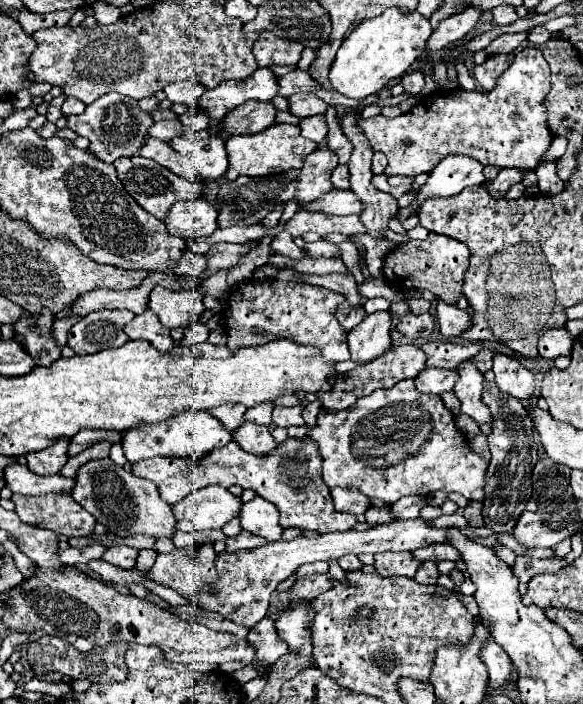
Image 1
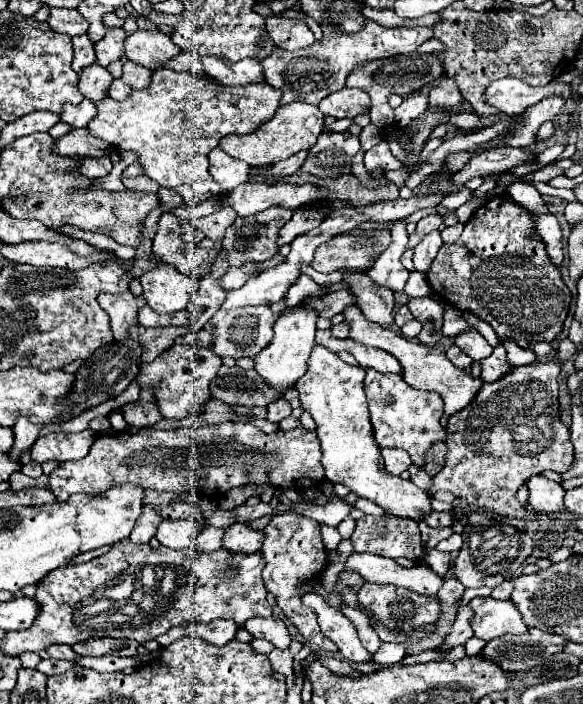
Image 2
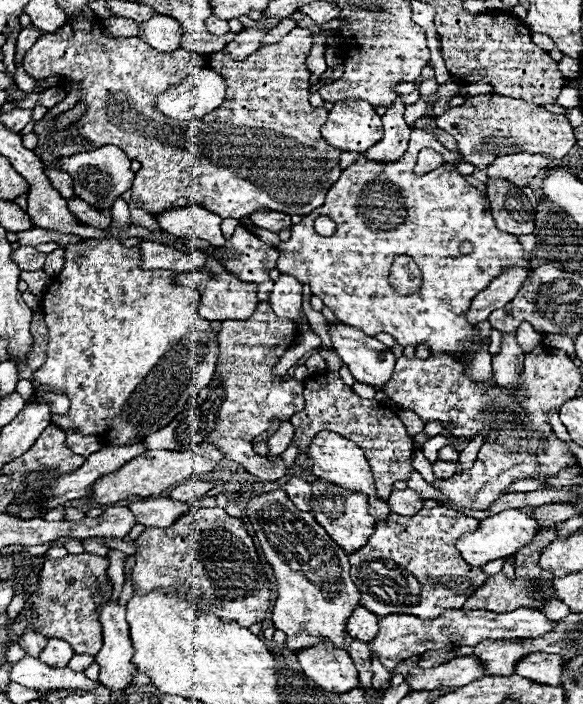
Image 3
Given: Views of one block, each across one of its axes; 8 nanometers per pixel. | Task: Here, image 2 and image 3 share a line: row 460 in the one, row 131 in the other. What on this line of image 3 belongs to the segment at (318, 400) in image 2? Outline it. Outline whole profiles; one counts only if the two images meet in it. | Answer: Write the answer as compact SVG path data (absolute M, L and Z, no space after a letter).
M346 98L330 110L322 136L340 150L362 154L382 140L382 120L368 102Z

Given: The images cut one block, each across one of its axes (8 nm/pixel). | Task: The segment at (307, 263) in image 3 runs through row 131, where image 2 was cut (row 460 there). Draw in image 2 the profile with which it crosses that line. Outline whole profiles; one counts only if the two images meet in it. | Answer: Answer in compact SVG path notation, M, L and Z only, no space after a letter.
M372 368L366 370L366 396L368 396L368 406L370 406L370 420L374 428L374 438L380 448L404 448L412 462L416 466L424 464L424 452L434 444L446 438L446 430L440 424L440 416L444 414L444 402L440 394L436 392L426 392L426 390L416 390L410 384L402 380L400 374L380 374L374 372Z

